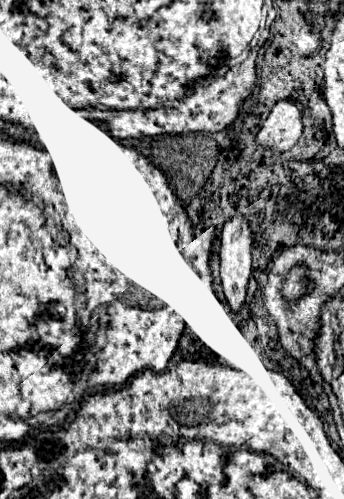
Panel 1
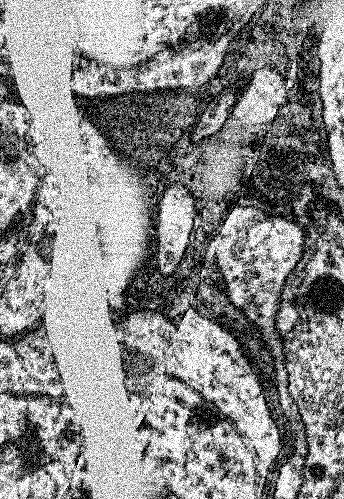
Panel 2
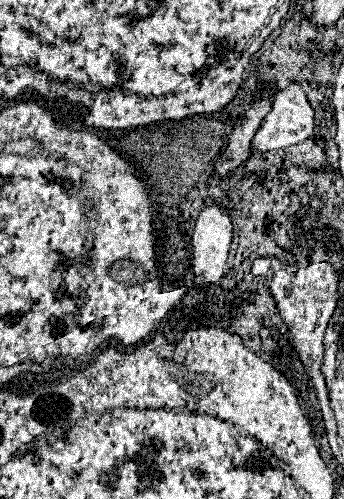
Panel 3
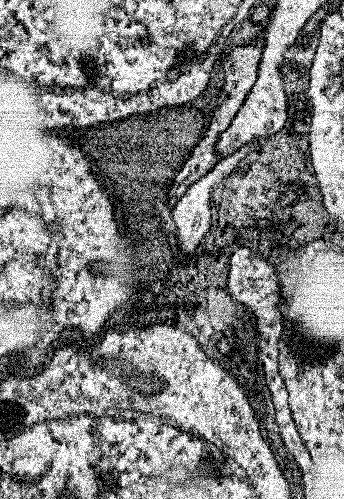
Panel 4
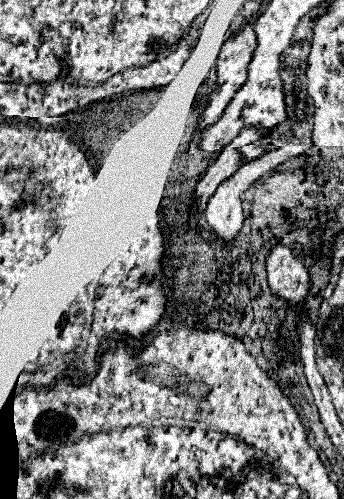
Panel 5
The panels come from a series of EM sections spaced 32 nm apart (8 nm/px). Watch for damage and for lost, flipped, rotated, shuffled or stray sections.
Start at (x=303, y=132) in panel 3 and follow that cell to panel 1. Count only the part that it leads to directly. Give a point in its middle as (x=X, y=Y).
(x=283, y=128)

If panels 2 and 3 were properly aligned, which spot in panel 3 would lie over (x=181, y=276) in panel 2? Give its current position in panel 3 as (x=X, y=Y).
(x=245, y=294)

